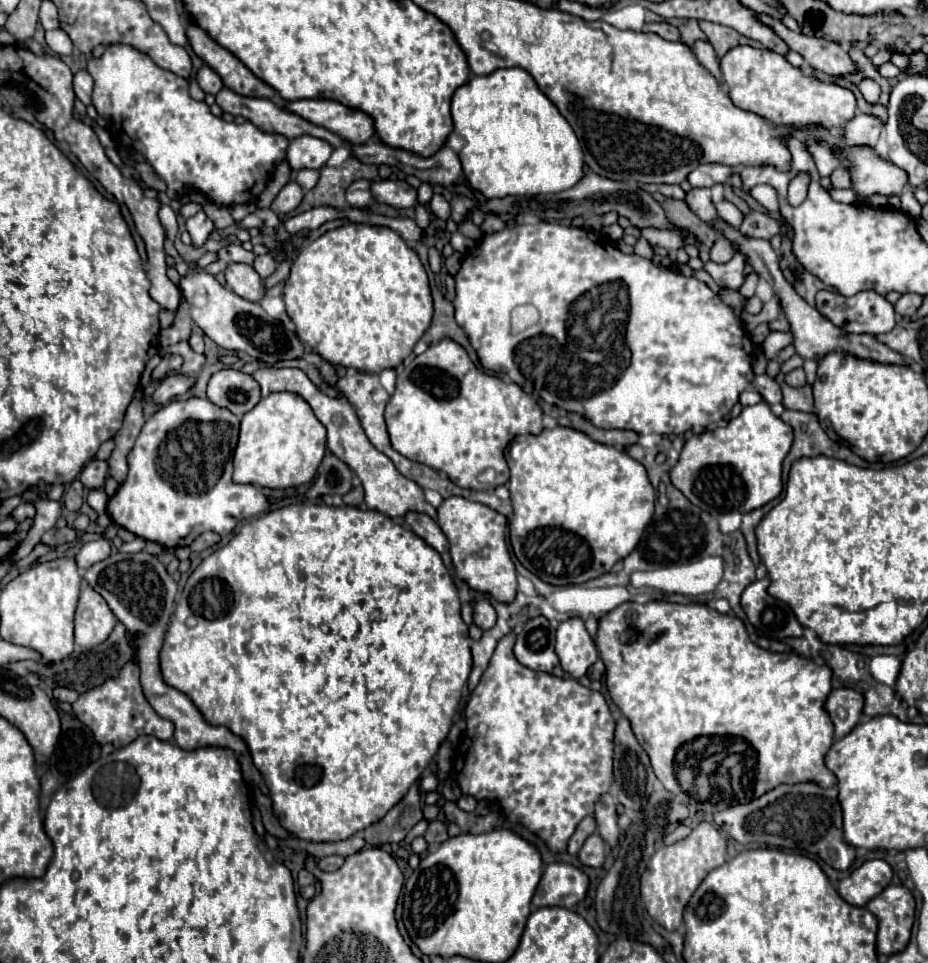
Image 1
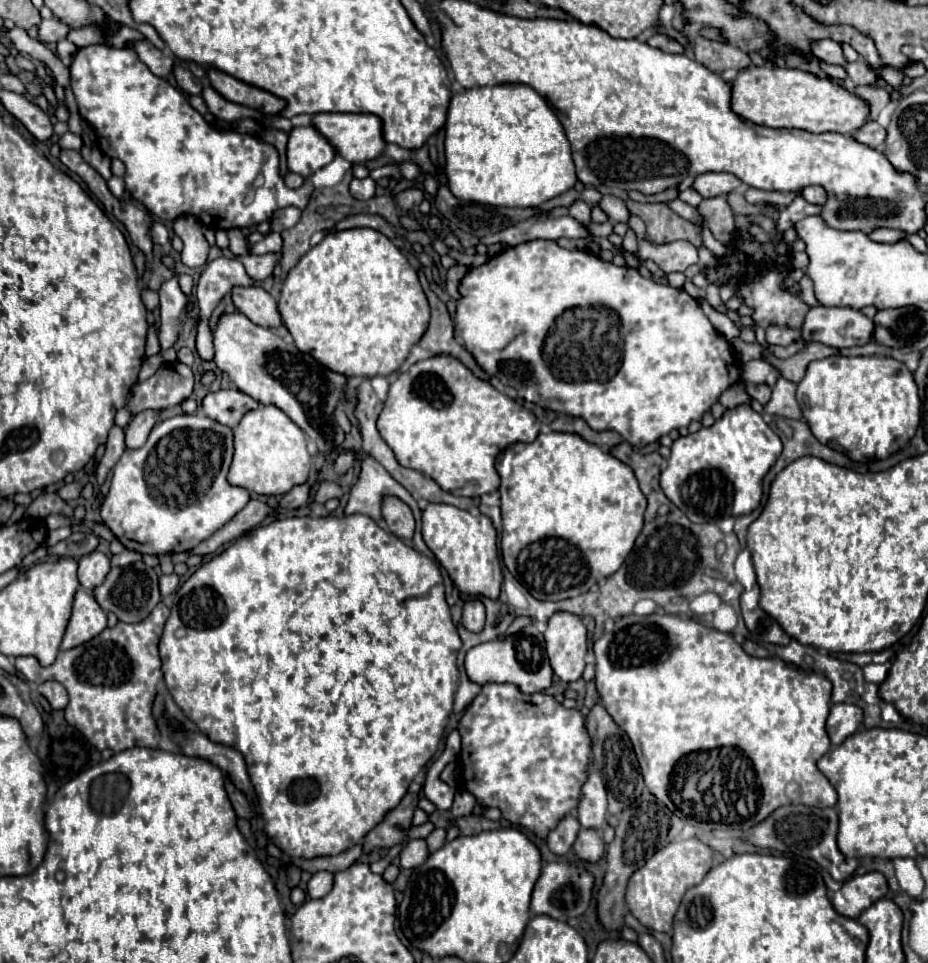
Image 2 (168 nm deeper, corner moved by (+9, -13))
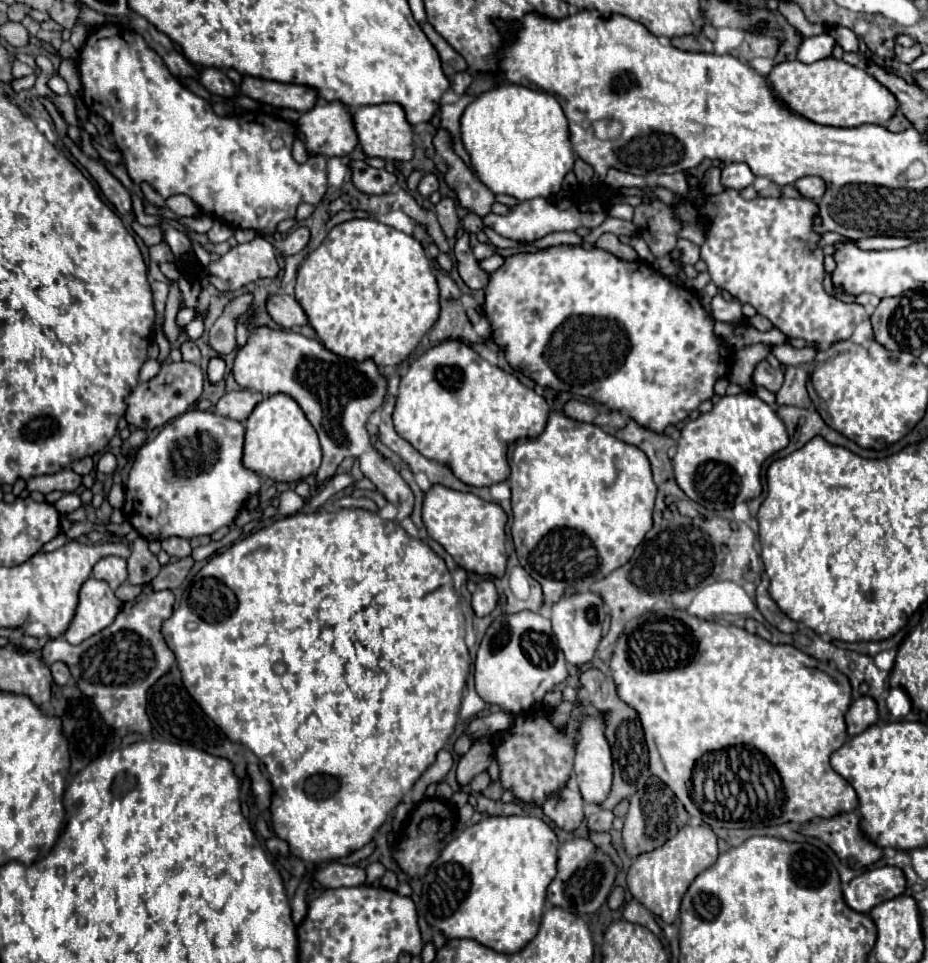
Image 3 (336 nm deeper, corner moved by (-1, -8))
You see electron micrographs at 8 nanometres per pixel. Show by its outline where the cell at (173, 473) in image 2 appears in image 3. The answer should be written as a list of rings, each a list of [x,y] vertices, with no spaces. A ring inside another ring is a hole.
[[[187,411],[169,421],[157,437],[141,445],[135,453],[133,467],[125,485],[125,519],[147,541],[163,541],[169,537],[193,539],[199,535],[211,535],[221,527],[235,521],[243,505],[259,493],[261,477],[243,467],[243,425],[229,417],[221,417],[209,411]]]

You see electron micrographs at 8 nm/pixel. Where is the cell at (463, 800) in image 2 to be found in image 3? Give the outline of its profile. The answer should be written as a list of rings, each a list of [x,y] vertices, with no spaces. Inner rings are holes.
[[[483,771],[483,773],[479,773],[473,781],[471,781],[471,791],[473,793],[483,793],[487,787],[489,787],[489,775],[487,775],[487,771]]]

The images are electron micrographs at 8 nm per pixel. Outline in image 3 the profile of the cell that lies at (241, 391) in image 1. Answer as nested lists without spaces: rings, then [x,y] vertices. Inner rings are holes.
[[[253,389],[229,391],[217,401],[215,411],[223,417],[229,417],[235,421],[245,421],[261,399],[263,399],[263,395],[259,391],[253,391]]]

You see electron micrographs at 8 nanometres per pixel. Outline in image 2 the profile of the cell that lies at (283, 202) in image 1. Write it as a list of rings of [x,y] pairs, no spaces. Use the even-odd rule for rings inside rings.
[[[287,206],[283,210],[277,210],[271,218],[271,228],[273,232],[283,232],[287,228],[293,228],[301,218],[301,210],[295,206]]]

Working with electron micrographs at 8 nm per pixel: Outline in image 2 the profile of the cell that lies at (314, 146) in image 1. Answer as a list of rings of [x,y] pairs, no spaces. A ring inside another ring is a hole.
[[[297,126],[289,132],[287,166],[303,178],[329,164],[335,154],[335,146],[315,126]]]

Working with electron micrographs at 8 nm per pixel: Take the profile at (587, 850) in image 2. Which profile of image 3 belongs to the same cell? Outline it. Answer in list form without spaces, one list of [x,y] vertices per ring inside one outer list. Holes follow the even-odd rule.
[[[599,809],[599,811],[595,811],[593,815],[587,817],[587,827],[589,827],[589,831],[597,831],[597,833],[601,833],[601,831],[611,831],[613,819],[615,819],[615,817],[613,817],[611,811]]]

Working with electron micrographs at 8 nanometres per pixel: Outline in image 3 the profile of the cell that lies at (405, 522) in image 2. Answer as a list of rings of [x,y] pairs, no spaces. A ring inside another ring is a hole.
[[[259,325],[249,331],[247,343],[237,349],[233,377],[245,389],[253,389],[265,395],[285,393],[299,403],[305,417],[315,427],[323,449],[323,463],[315,473],[315,489],[321,489],[325,481],[335,475],[335,469],[343,457],[351,455],[359,459],[361,471],[367,479],[371,479],[375,489],[397,507],[397,521],[411,517],[415,505],[413,491],[391,467],[391,463],[371,447],[369,433],[365,431],[365,423],[371,413],[383,405],[387,389],[383,375],[371,359],[361,363],[345,359],[327,351],[317,339],[309,339],[287,329]]]

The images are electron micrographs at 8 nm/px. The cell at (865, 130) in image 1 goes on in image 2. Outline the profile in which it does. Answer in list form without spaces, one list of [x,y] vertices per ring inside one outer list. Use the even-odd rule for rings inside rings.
[[[869,120],[865,126],[861,126],[857,132],[855,132],[855,140],[871,146],[871,148],[883,148],[883,142],[885,142],[885,128],[879,126],[875,120]]]

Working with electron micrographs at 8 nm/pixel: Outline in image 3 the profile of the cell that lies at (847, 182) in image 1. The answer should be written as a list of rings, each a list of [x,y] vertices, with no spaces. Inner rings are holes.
[[[803,177],[795,183],[795,187],[803,197],[811,201],[819,201],[825,195],[825,183],[821,181],[821,177]]]

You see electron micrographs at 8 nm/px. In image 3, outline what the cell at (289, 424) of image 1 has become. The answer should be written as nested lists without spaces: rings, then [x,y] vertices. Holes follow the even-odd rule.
[[[283,393],[263,399],[247,419],[243,465],[275,481],[299,481],[313,475],[321,465],[321,447],[315,429],[301,407]]]

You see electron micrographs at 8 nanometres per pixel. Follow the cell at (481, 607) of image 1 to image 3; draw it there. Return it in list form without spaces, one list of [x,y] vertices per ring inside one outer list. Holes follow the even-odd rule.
[[[483,581],[477,585],[475,593],[473,593],[473,611],[477,617],[487,617],[495,605],[497,605],[497,591],[495,591],[495,585],[493,581]]]

